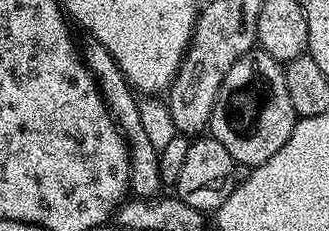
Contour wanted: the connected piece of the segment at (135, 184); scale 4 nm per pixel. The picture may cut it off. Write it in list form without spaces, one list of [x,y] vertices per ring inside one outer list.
[[[82,33],[81,36],[78,37],[77,45],[83,62],[91,70],[91,74],[99,86],[99,93],[103,98],[103,102],[127,142],[130,152],[130,191],[134,197],[152,198],[155,194],[153,184],[155,185],[154,172],[157,168],[157,153],[153,150],[153,146],[151,146],[151,142],[149,142],[143,129],[141,115],[139,115],[138,110],[138,99],[108,49],[89,33]]]

